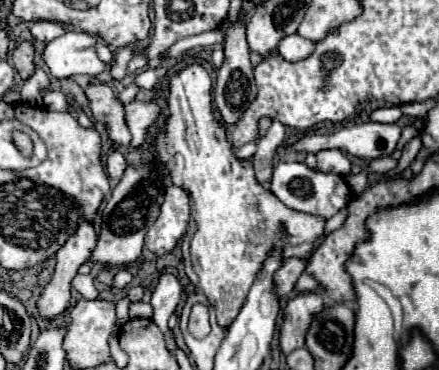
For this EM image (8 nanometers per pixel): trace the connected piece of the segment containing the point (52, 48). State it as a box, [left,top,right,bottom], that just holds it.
[43,31,105,79]

